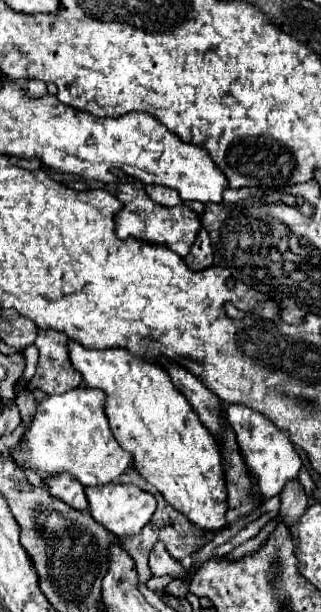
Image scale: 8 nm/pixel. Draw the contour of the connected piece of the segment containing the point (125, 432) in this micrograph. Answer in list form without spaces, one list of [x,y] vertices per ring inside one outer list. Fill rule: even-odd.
[[[69,342],[69,356],[75,370],[81,372],[83,384],[87,388],[97,388],[105,392],[105,414],[111,426],[111,432],[119,446],[133,456],[133,468],[153,484],[163,498],[173,504],[177,512],[181,512],[191,524],[207,530],[219,532],[227,524],[227,486],[225,486],[225,472],[221,464],[221,450],[215,436],[199,420],[197,412],[191,408],[185,396],[171,384],[169,374],[165,368],[151,360],[141,360],[123,348],[113,350],[87,350],[81,344]]]

